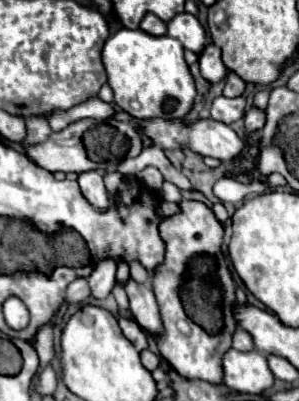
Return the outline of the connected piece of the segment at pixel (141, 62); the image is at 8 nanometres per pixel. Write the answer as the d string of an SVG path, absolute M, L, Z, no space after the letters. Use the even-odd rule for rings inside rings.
M119 29L115 35L111 35L105 41L103 47L103 65L107 69L107 77L109 77L109 85L115 93L115 103L127 111L129 115L137 117L137 119L165 119L165 121L173 121L173 119L183 119L191 109L193 109L193 101L197 95L195 89L195 81L193 75L183 59L183 45L179 41L175 41L169 35L161 35L161 37L153 37L141 29Z

